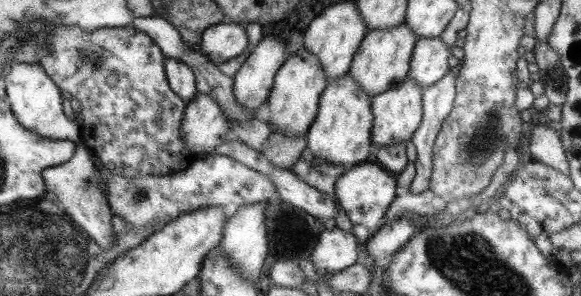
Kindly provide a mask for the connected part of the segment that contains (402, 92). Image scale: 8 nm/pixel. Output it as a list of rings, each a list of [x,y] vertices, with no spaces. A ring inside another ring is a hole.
[[[411,78],[403,79],[399,84],[393,84],[389,90],[375,94],[371,100],[371,144],[374,148],[383,148],[395,142],[409,142],[411,134],[419,126],[422,118],[421,87]]]

